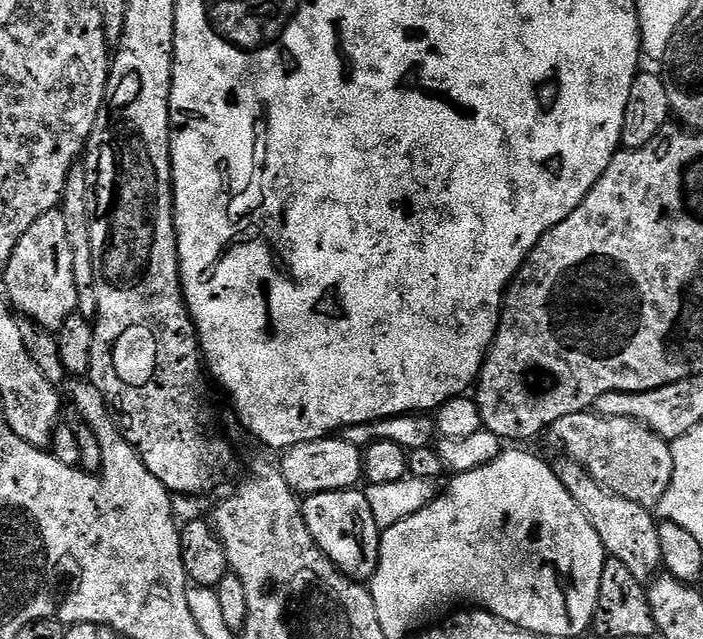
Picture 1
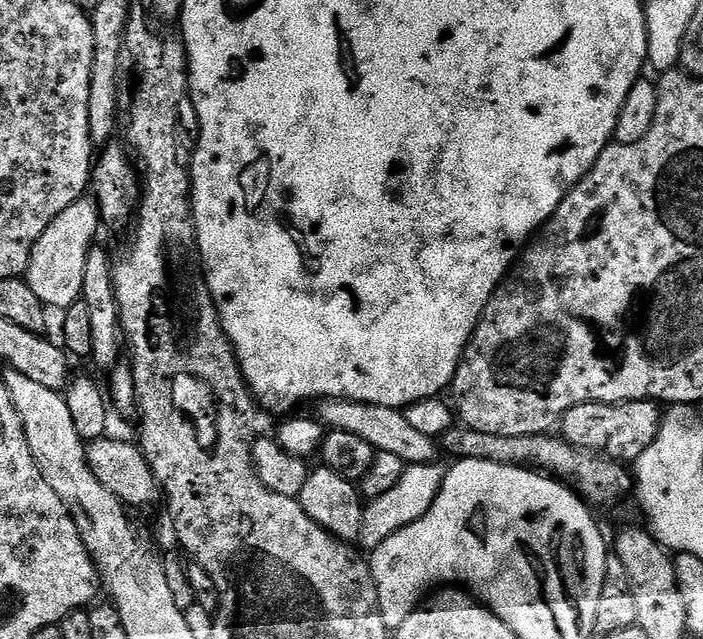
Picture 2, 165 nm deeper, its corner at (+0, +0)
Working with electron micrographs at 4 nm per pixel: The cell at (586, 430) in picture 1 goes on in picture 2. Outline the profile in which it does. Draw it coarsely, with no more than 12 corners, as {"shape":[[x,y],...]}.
{"shape":[[453,426],[455,459],[537,466],[593,507],[633,491],[621,463],[563,437]]}

